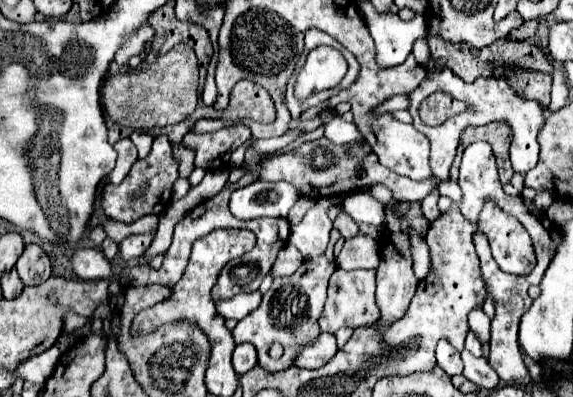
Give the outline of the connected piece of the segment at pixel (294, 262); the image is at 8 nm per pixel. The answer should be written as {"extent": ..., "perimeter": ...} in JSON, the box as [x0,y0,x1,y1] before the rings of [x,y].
{"extent":[259,244,301,294],"perimeter":[[[287,244],[287,246],[279,252],[277,262],[273,264],[271,274],[267,274],[267,276],[265,276],[265,282],[261,282],[259,292],[265,294],[275,278],[279,278],[279,276],[289,276],[289,274],[293,274],[293,270],[297,270],[299,266],[301,266],[301,252],[299,252],[295,246]]]}

